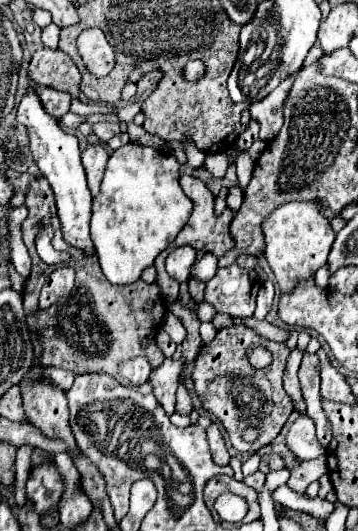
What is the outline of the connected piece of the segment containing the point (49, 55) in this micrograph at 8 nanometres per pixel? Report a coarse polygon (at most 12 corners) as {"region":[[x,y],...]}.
{"region":[[42,47],[32,55],[28,75],[72,95],[76,115],[113,114],[105,105],[82,105],[81,73],[62,49]]}

